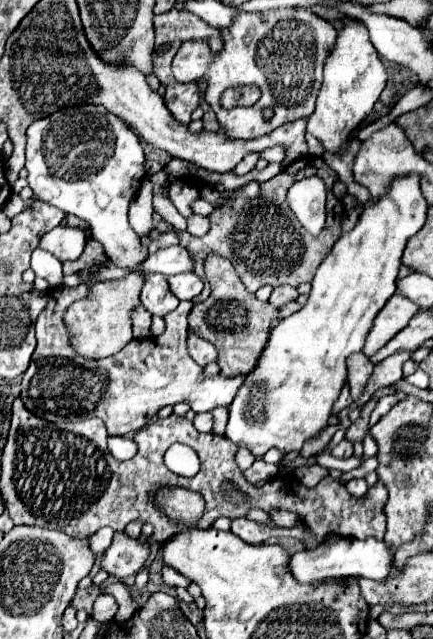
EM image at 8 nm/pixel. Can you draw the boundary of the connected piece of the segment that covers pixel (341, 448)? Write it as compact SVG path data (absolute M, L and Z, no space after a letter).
M341 440L341 442L331 450L331 454L333 454L335 458L351 458L351 456L353 456L353 444L349 444L347 440Z

